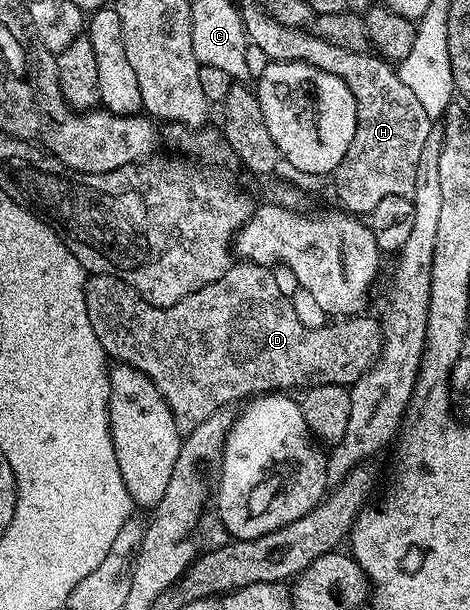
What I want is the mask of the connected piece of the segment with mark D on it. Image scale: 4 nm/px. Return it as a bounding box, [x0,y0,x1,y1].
[84,261,380,435]

